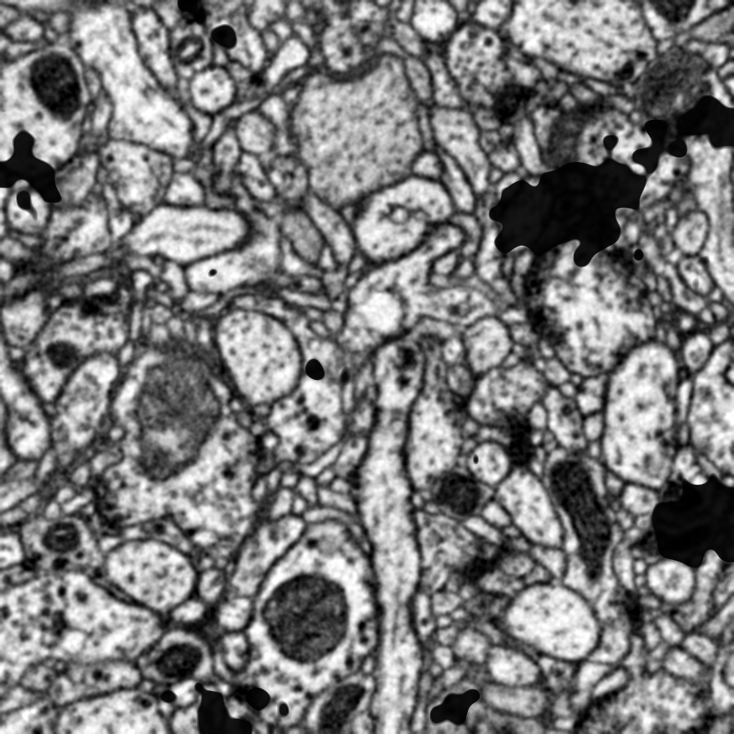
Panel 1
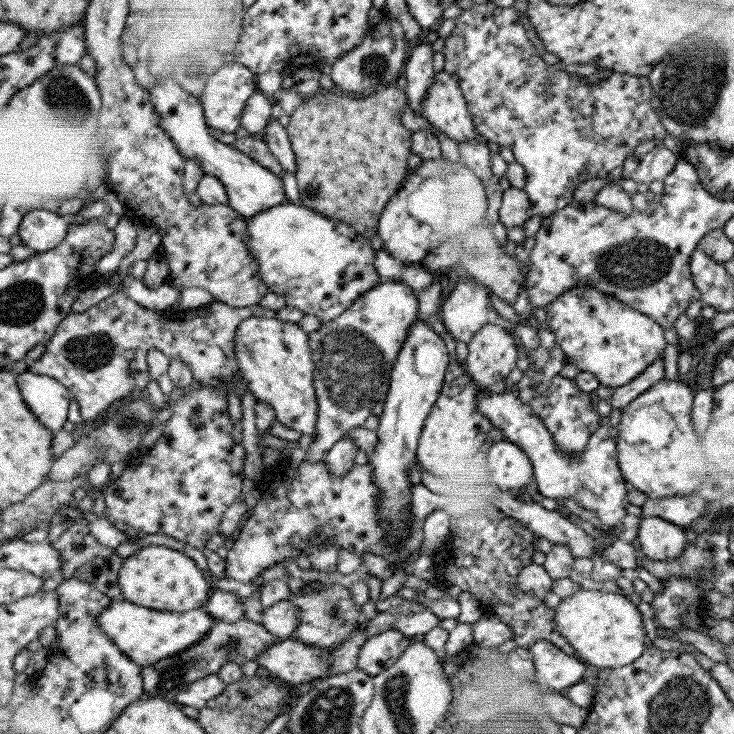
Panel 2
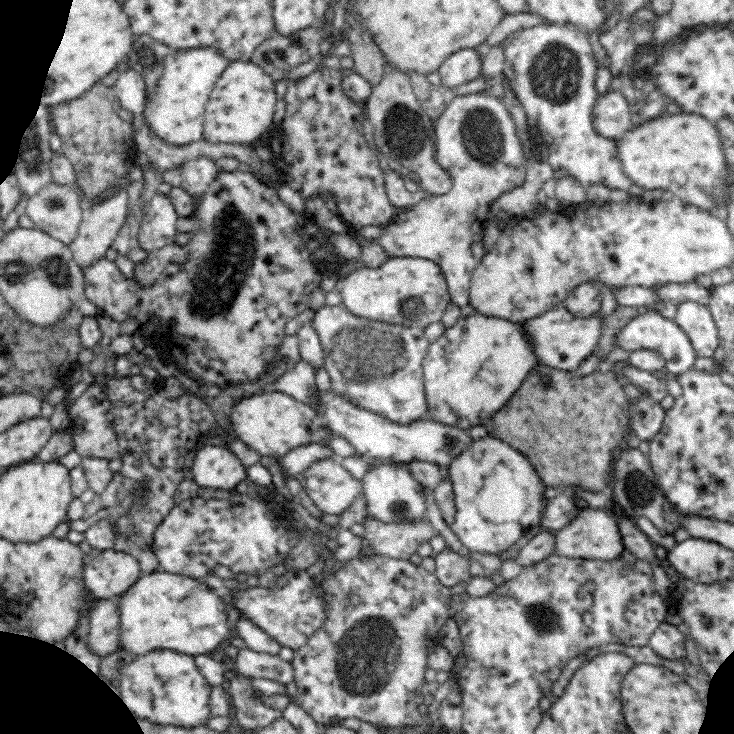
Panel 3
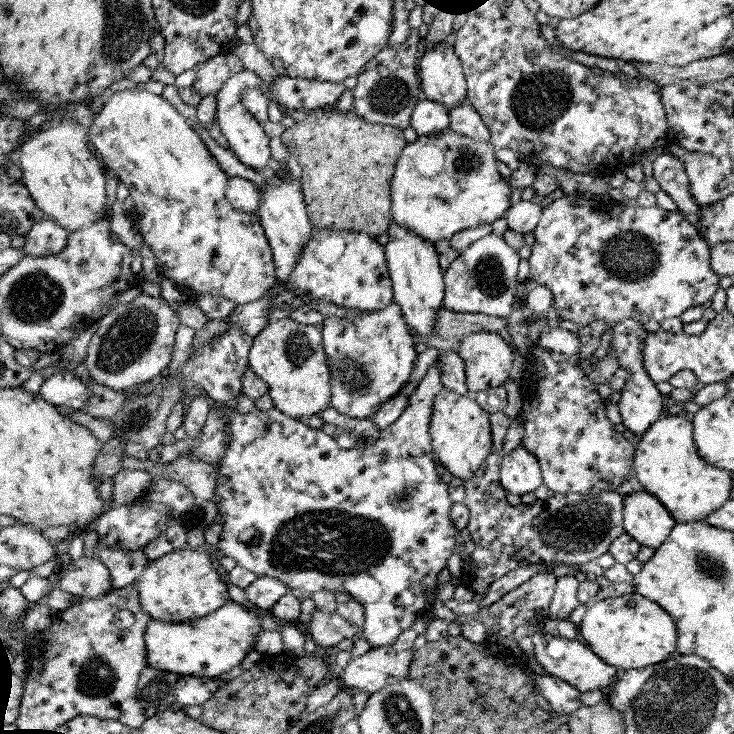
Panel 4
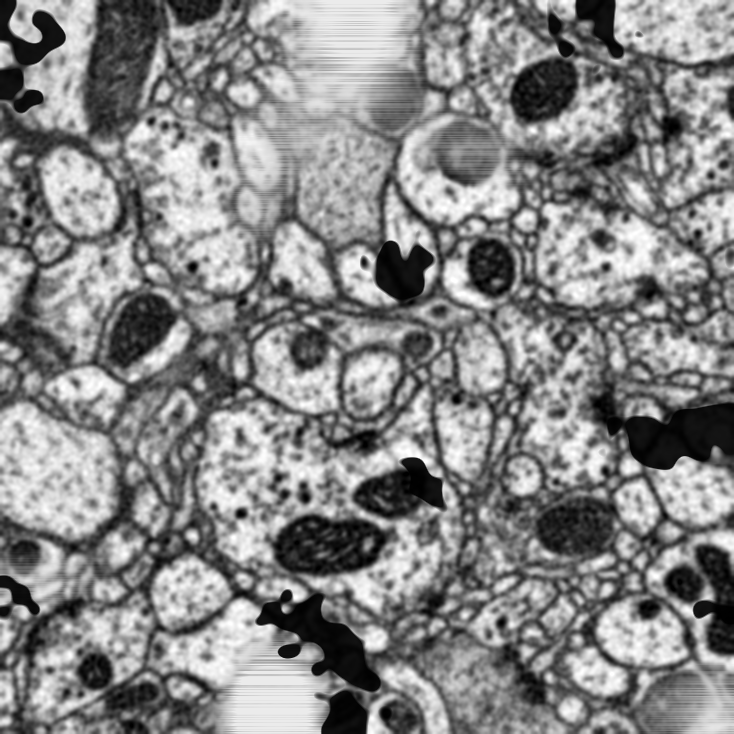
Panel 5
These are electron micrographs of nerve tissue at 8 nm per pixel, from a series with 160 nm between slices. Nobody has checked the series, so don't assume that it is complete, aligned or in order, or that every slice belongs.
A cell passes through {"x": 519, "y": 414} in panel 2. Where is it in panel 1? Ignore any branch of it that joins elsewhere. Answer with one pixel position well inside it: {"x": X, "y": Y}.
{"x": 576, "y": 483}

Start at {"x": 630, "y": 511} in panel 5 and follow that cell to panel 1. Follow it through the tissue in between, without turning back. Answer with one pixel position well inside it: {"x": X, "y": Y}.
{"x": 672, "y": 581}

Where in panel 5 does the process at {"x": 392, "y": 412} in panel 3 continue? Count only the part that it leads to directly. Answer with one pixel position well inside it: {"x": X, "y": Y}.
{"x": 370, "y": 380}

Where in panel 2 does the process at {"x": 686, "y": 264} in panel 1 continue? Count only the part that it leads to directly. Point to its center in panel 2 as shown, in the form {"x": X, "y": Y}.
{"x": 716, "y": 288}

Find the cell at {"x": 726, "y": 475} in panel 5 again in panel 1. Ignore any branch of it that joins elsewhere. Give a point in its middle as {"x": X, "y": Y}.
{"x": 639, "y": 439}

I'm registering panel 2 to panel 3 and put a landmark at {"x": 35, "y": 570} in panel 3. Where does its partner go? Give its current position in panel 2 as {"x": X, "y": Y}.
{"x": 679, "y": 600}

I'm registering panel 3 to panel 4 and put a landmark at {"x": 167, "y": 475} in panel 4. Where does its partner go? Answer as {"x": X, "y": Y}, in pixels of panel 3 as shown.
{"x": 341, "y": 141}

